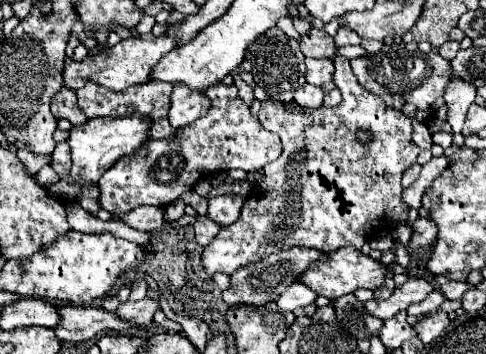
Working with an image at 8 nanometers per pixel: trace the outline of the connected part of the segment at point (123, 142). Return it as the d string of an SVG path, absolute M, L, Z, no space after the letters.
M141 115L133 117L99 117L89 119L83 125L71 127L69 131L69 147L71 147L71 177L79 185L95 185L99 177L121 157L131 155L135 149L139 149L149 137L149 119L143 119Z

